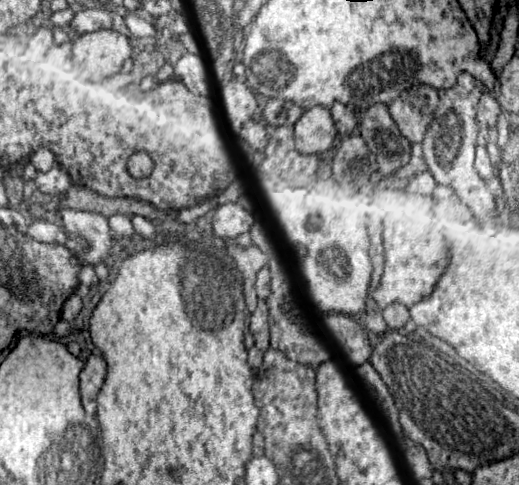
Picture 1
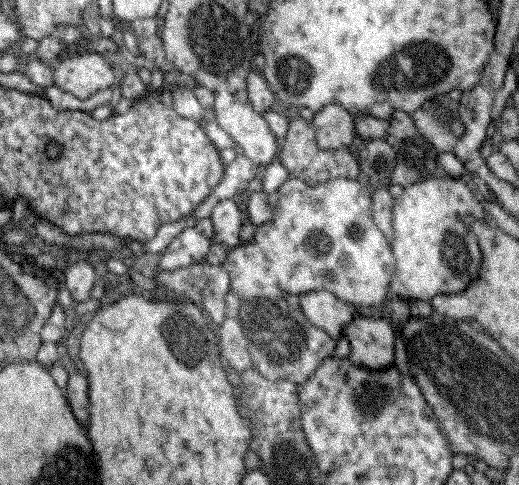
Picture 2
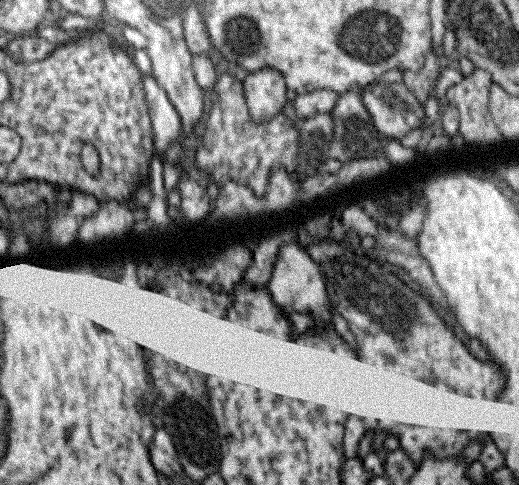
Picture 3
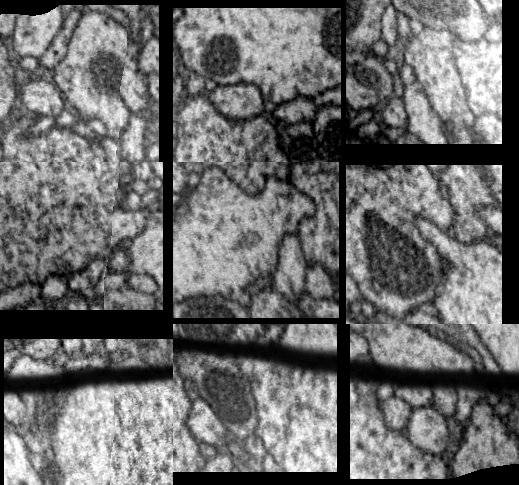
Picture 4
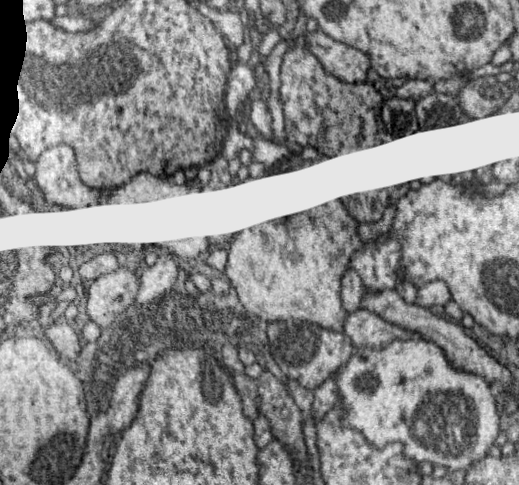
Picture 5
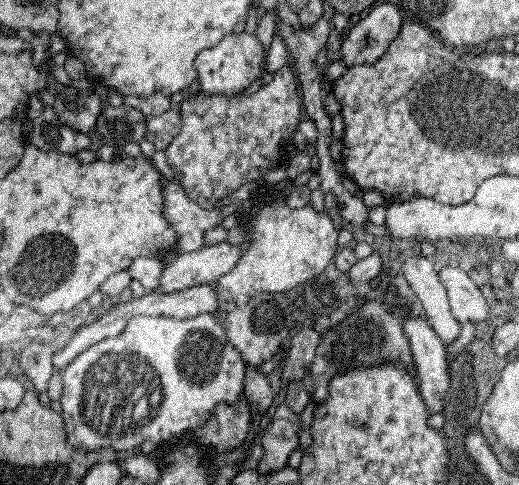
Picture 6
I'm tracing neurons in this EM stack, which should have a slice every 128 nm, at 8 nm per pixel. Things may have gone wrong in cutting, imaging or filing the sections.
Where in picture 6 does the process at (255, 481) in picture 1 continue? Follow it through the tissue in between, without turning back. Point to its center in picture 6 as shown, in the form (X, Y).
(281, 435)

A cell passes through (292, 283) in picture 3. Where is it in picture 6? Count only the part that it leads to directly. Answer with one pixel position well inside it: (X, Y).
(161, 377)

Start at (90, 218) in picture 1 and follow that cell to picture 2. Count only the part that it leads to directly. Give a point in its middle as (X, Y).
(79, 279)

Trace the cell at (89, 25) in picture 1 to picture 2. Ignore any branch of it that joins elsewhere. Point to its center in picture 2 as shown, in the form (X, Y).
(48, 49)

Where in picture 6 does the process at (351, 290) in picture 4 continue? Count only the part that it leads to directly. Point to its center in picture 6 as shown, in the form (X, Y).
(147, 271)

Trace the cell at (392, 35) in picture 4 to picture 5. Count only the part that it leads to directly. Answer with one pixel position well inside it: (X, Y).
(499, 59)

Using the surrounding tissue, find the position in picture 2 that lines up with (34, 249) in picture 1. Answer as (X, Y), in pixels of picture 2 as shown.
(13, 275)

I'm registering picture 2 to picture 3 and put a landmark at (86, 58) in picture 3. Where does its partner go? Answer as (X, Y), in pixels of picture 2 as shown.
(147, 112)

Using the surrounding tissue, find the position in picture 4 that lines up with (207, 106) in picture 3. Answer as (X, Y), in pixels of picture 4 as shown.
(185, 124)

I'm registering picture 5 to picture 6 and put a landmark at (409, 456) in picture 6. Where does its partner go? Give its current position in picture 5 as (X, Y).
(153, 473)

